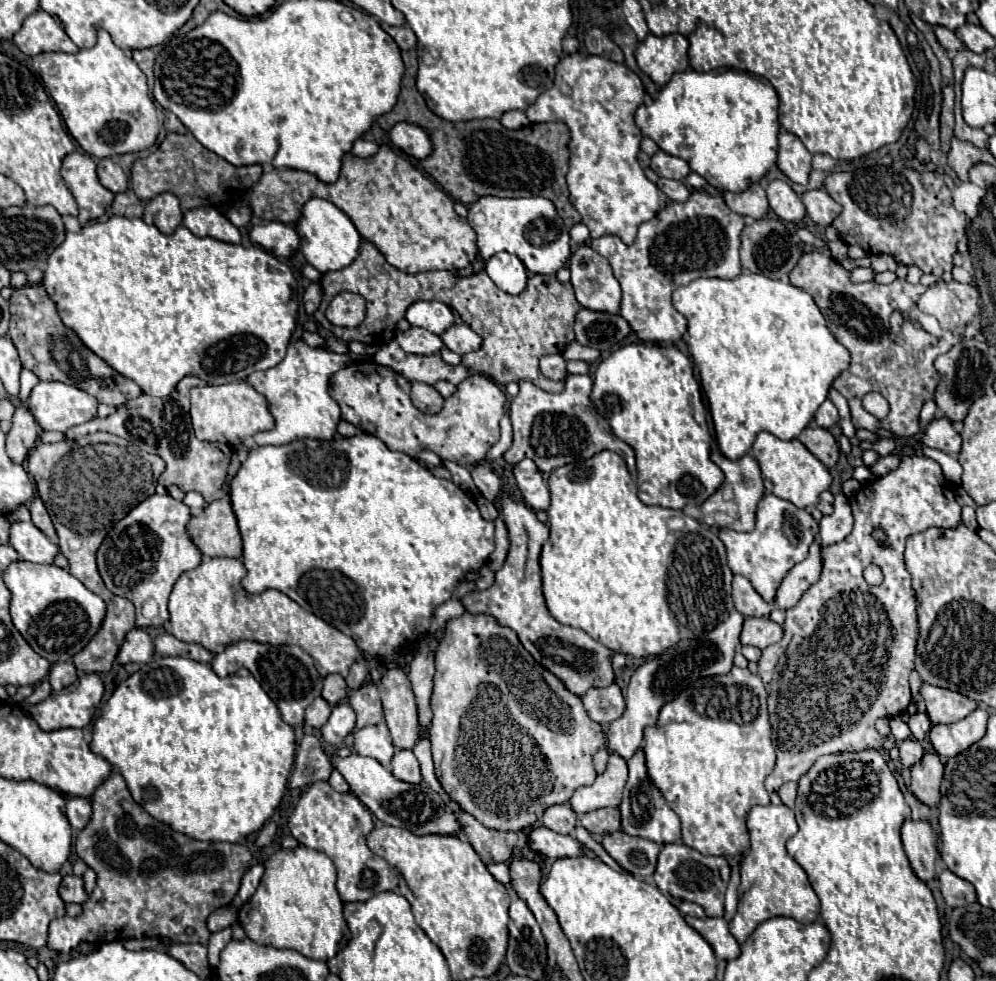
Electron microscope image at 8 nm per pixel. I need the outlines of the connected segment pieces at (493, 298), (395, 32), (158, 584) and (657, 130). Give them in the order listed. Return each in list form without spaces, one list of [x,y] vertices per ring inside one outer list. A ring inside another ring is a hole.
[[[368,240],[360,246],[360,256],[344,270],[326,272],[320,280],[322,286],[322,302],[316,310],[316,320],[330,330],[336,338],[344,342],[358,340],[362,344],[372,346],[384,346],[394,338],[394,330],[398,320],[404,318],[406,308],[418,300],[440,300],[452,310],[460,314],[460,318],[474,330],[478,336],[482,336],[482,348],[476,352],[470,352],[462,356],[462,364],[470,372],[484,374],[486,378],[494,380],[496,384],[504,386],[508,382],[518,380],[530,380],[538,388],[546,392],[562,392],[564,382],[554,382],[546,376],[542,376],[538,368],[538,360],[544,354],[556,354],[564,352],[564,348],[572,342],[572,324],[574,316],[580,310],[578,300],[574,298],[572,284],[558,282],[554,276],[542,276],[542,274],[530,274],[528,288],[516,296],[502,292],[490,276],[482,270],[472,276],[456,276],[452,272],[420,272],[420,274],[406,274],[396,270],[386,262],[386,258],[380,254],[380,250],[370,244]],[[340,292],[356,292],[366,300],[366,320],[356,328],[338,328],[330,322],[326,322],[326,306],[328,302],[340,294]]]
[[[386,26],[386,32],[396,40],[396,44],[402,48],[402,50],[412,50],[416,48],[416,42],[418,38],[414,36],[414,32],[410,30],[410,26]]]
[[[150,496],[126,514],[104,538],[98,548],[98,570],[112,594],[124,596],[136,606],[136,626],[162,626],[168,620],[168,596],[174,582],[186,570],[200,564],[202,554],[192,542],[186,524],[190,522],[190,508],[172,496]]]
[[[716,68],[710,72],[678,72],[650,104],[642,104],[634,112],[634,122],[642,134],[652,138],[666,154],[686,160],[692,172],[698,172],[710,186],[718,190],[744,192],[750,184],[758,182],[772,164],[776,164],[780,130],[778,94],[762,76],[730,68]]]

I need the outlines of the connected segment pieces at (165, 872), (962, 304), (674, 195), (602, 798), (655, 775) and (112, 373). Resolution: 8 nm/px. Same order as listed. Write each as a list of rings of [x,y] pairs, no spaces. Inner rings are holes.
[[[116,770],[92,794],[92,818],[88,826],[76,834],[76,852],[98,874],[98,884],[88,902],[84,902],[80,916],[62,916],[50,922],[46,946],[56,952],[70,952],[82,942],[106,944],[114,940],[124,942],[128,938],[168,938],[172,944],[198,942],[206,946],[210,938],[206,918],[216,908],[232,902],[252,858],[246,846],[230,842],[200,842],[158,822],[134,802],[124,778]],[[186,928],[194,928],[194,934],[184,934]]]
[[[812,250],[802,254],[800,262],[796,268],[790,272],[790,284],[802,288],[808,292],[814,302],[818,304],[820,312],[824,314],[830,332],[834,338],[844,344],[850,352],[850,366],[838,378],[834,380],[834,388],[848,400],[850,412],[852,412],[852,422],[856,428],[866,428],[866,430],[876,430],[884,428],[892,432],[898,438],[912,438],[914,434],[920,432],[918,426],[918,414],[924,402],[932,399],[934,390],[939,382],[939,375],[934,368],[934,361],[939,354],[946,353],[948,348],[952,348],[956,342],[964,338],[962,326],[970,324],[977,318],[978,314],[978,292],[970,284],[960,284],[960,282],[950,282],[944,284],[948,292],[954,294],[954,304],[942,302],[942,314],[948,314],[948,318],[940,318],[940,326],[944,330],[944,336],[938,340],[938,344],[932,346],[924,352],[918,366],[910,366],[906,362],[904,350],[890,340],[888,330],[890,330],[890,314],[894,310],[906,310],[916,306],[918,298],[924,292],[922,284],[910,284],[906,278],[896,278],[888,286],[880,286],[876,282],[864,282],[864,284],[852,284],[850,282],[850,272],[844,270],[828,252]],[[948,310],[948,312],[944,312]],[[868,392],[880,392],[888,404],[890,412],[884,420],[874,418],[862,408],[862,398]]]
[[[660,178],[656,184],[658,184],[658,188],[660,188],[670,200],[674,200],[674,202],[686,202],[688,196],[690,196],[690,190],[688,190],[682,182],[678,182],[678,180]]]
[[[610,754],[608,768],[604,774],[596,776],[596,782],[578,788],[570,800],[574,812],[584,814],[606,806],[618,806],[622,802],[622,788],[628,780],[626,760],[618,754]]]
[[[732,668],[724,676],[702,678],[660,710],[656,726],[644,730],[646,770],[652,784],[662,792],[666,804],[678,814],[682,842],[702,854],[738,856],[748,852],[750,836],[746,814],[752,806],[770,804],[764,788],[766,776],[774,770],[776,754],[766,708],[766,690],[758,674],[746,668]]]
[[[42,284],[38,286],[22,286],[18,290],[14,290],[12,298],[10,298],[10,340],[14,342],[18,354],[20,354],[20,362],[32,370],[40,380],[58,380],[70,386],[76,386],[88,394],[92,394],[94,398],[98,398],[98,402],[102,404],[112,404],[112,406],[122,406],[128,400],[132,400],[134,396],[140,396],[142,390],[136,382],[120,376],[116,370],[112,370],[102,358],[98,358],[94,352],[90,352],[80,340],[78,336],[68,330],[58,312],[54,302],[48,298],[46,290],[42,288]]]

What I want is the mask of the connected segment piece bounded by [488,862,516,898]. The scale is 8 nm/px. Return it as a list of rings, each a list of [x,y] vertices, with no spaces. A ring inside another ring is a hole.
[[[488,864],[488,870],[490,870],[490,874],[500,882],[500,884],[504,884],[506,888],[508,888],[508,892],[510,892],[510,896],[512,898],[516,898],[516,892],[512,890],[512,884],[510,884],[510,868],[508,868],[508,864]]]

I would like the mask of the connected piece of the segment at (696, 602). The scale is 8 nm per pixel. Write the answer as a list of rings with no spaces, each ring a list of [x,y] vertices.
[[[604,450],[604,452],[594,454],[588,460],[572,462],[572,464],[566,464],[566,466],[554,470],[548,478],[548,488],[550,488],[550,496],[552,496],[552,504],[550,504],[550,510],[548,510],[550,540],[542,548],[540,566],[542,566],[542,584],[544,584],[546,606],[548,606],[550,614],[560,624],[584,630],[588,636],[592,636],[594,640],[598,640],[600,644],[604,644],[606,648],[610,648],[614,652],[622,652],[622,654],[632,656],[632,658],[648,658],[648,656],[662,654],[666,648],[674,646],[678,640],[704,636],[714,626],[718,626],[722,620],[726,620],[726,616],[732,612],[734,600],[732,600],[732,594],[730,594],[732,592],[730,584],[732,584],[734,576],[728,568],[726,548],[720,542],[720,538],[708,526],[702,526],[698,520],[688,518],[680,510],[668,510],[668,508],[660,508],[660,506],[646,506],[644,502],[640,502],[638,496],[636,496],[638,488],[628,474],[626,462],[616,452]]]

